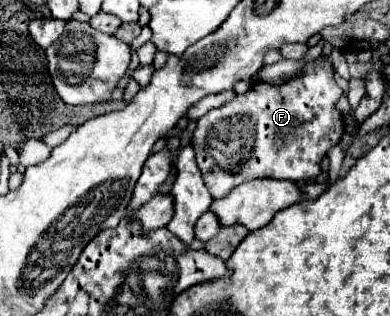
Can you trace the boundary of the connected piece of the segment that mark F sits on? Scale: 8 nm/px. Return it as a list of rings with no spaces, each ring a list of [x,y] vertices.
[[[308,63],[290,81],[280,85],[256,81],[244,95],[236,95],[232,101],[200,117],[194,131],[192,145],[210,195],[214,199],[224,197],[240,183],[252,179],[270,177],[270,179],[288,179],[288,181],[300,181],[300,179],[308,181],[312,177],[318,177],[322,157],[344,135],[344,117],[336,109],[340,97],[342,97],[342,89],[334,81],[332,65]]]

